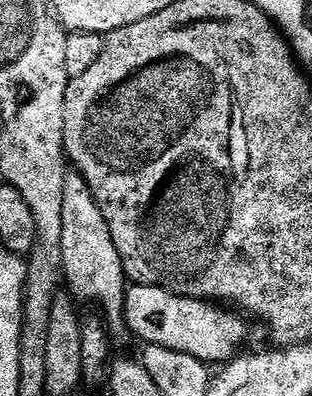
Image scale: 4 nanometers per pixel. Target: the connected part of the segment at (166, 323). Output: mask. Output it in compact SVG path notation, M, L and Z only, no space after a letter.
M132 286L127 293L125 321L144 339L144 344L189 353L208 365L230 363L240 354L239 346L247 339L248 320L242 314L205 299L190 299L165 287Z

